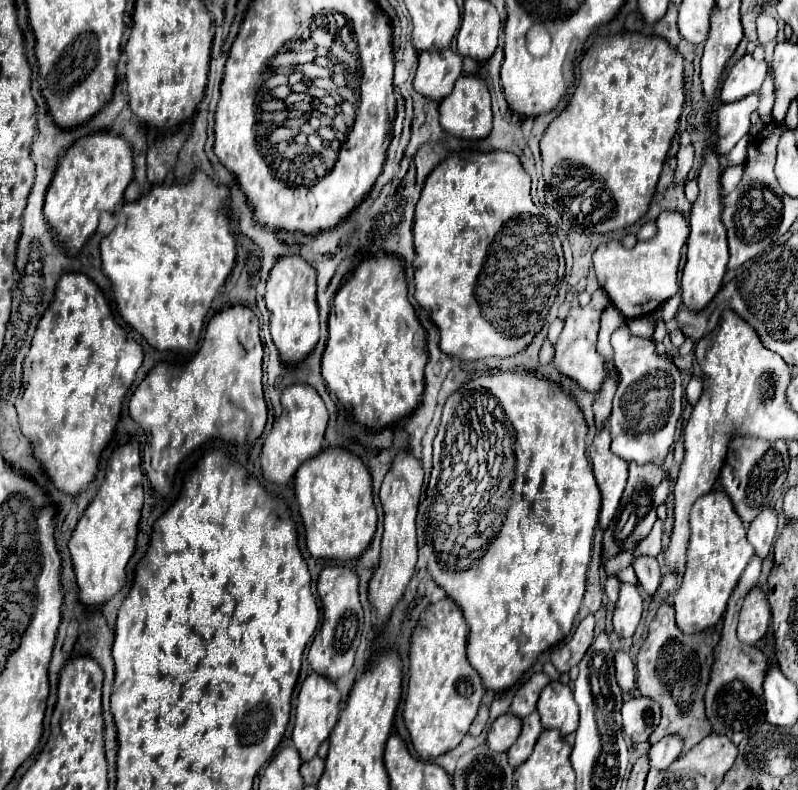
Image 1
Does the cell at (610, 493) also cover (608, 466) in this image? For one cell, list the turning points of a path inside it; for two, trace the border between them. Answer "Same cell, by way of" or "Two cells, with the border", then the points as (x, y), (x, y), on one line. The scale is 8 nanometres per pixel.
Same cell, by way of (612, 480)

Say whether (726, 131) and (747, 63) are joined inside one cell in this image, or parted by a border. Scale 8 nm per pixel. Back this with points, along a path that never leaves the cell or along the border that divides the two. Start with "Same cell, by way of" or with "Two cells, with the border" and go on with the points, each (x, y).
Two cells, with the border (720, 102), (735, 102), (739, 101), (739, 99), (742, 99), (743, 97), (746, 97), (747, 95), (750, 95), (751, 93), (760, 92)

